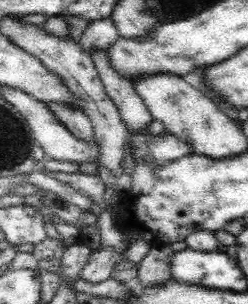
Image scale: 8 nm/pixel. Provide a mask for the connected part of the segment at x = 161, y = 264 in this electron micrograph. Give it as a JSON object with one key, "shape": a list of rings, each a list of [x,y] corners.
{"shape":[[[172,242],[167,246],[152,247],[149,253],[138,262],[138,275],[135,281],[142,286],[161,286],[172,276],[172,256],[185,248],[185,243]]]}

